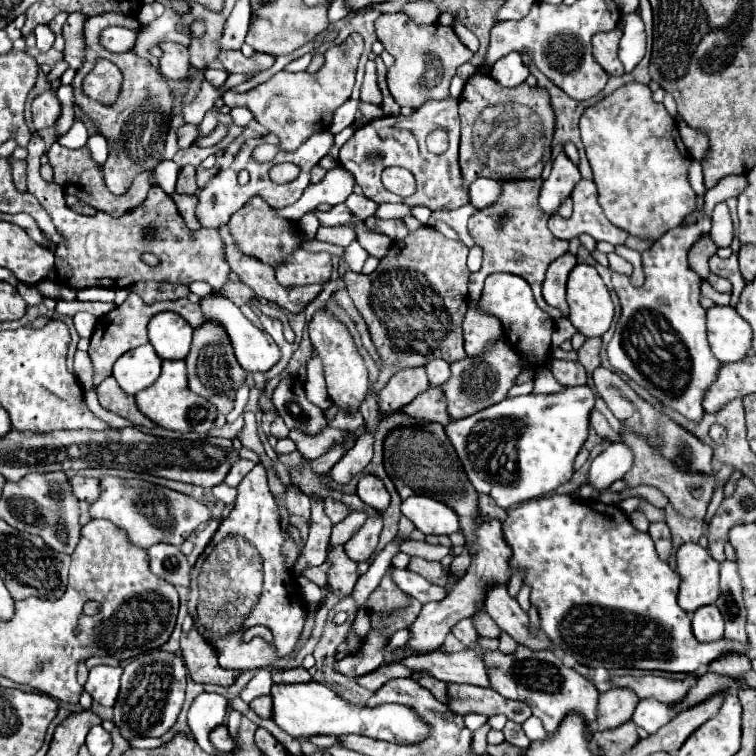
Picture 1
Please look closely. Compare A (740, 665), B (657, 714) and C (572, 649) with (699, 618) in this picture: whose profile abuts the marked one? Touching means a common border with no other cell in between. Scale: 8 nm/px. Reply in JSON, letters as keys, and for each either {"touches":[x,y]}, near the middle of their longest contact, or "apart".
{"A":"apart","B":"apart","C":{"touches":[696,636]}}

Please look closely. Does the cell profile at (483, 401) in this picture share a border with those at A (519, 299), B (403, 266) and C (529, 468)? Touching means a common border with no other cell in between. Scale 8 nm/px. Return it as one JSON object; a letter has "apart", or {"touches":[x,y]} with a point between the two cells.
{"A":{"touches":[512,348]},"B":{"touches":[459,360]},"C":{"touches":[478,410]}}

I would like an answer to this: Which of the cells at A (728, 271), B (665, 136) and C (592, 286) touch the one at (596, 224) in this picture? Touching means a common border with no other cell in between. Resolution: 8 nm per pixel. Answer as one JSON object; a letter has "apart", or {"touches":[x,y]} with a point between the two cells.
{"A":"apart","B":{"touches":[604,212]},"C":"apart"}

